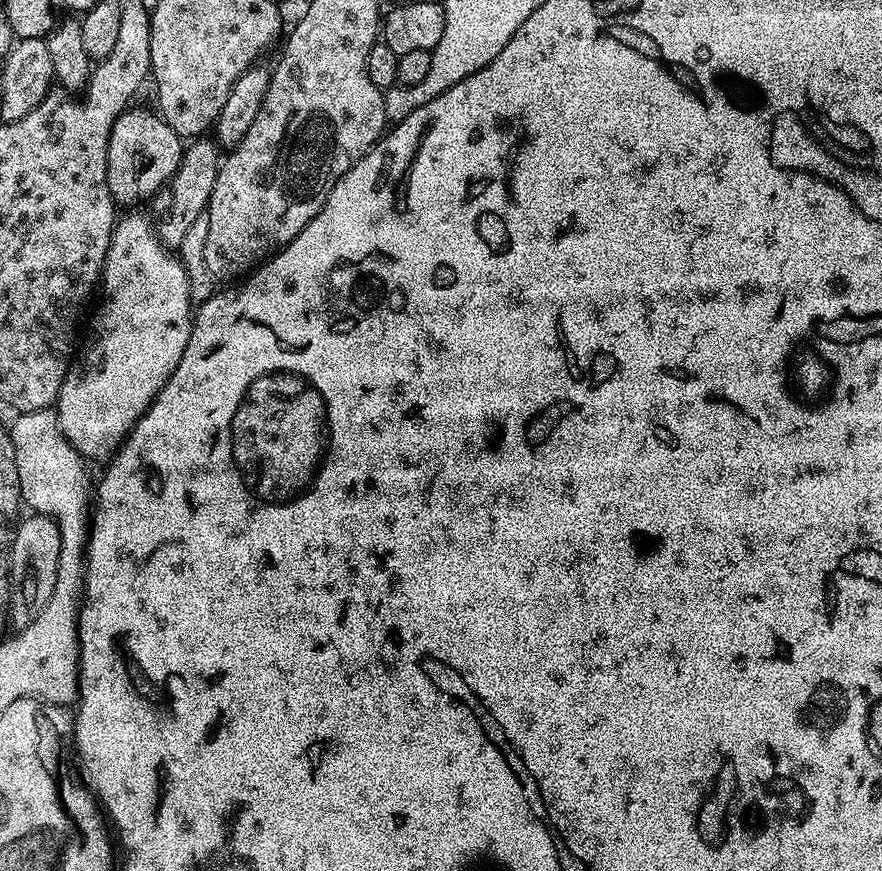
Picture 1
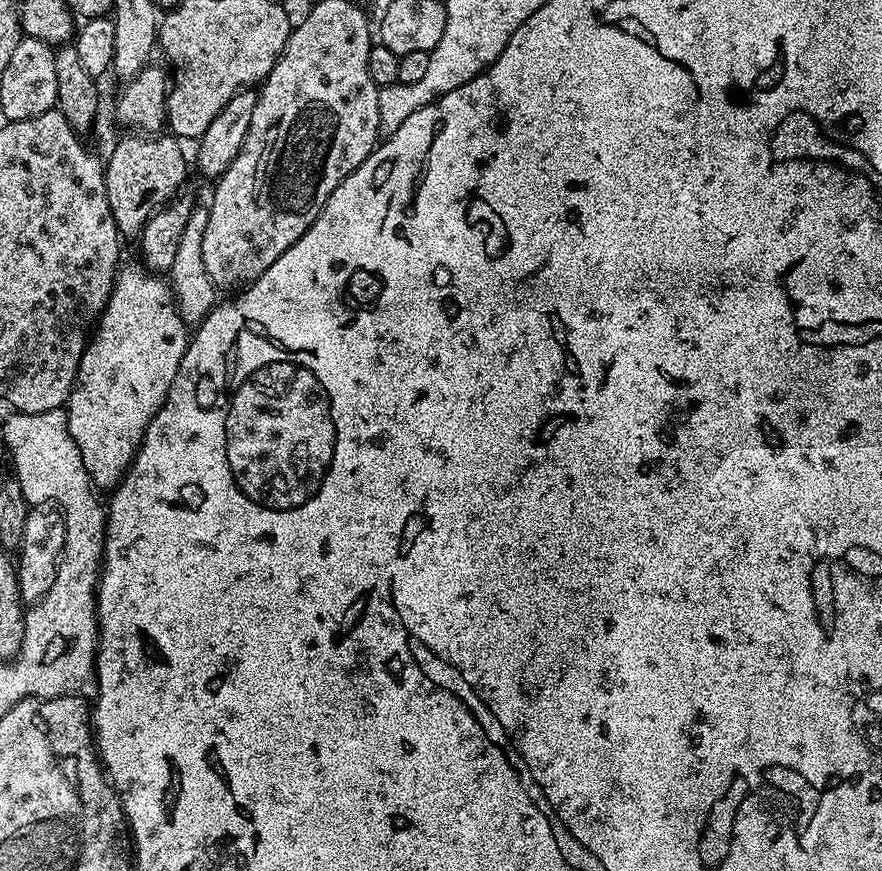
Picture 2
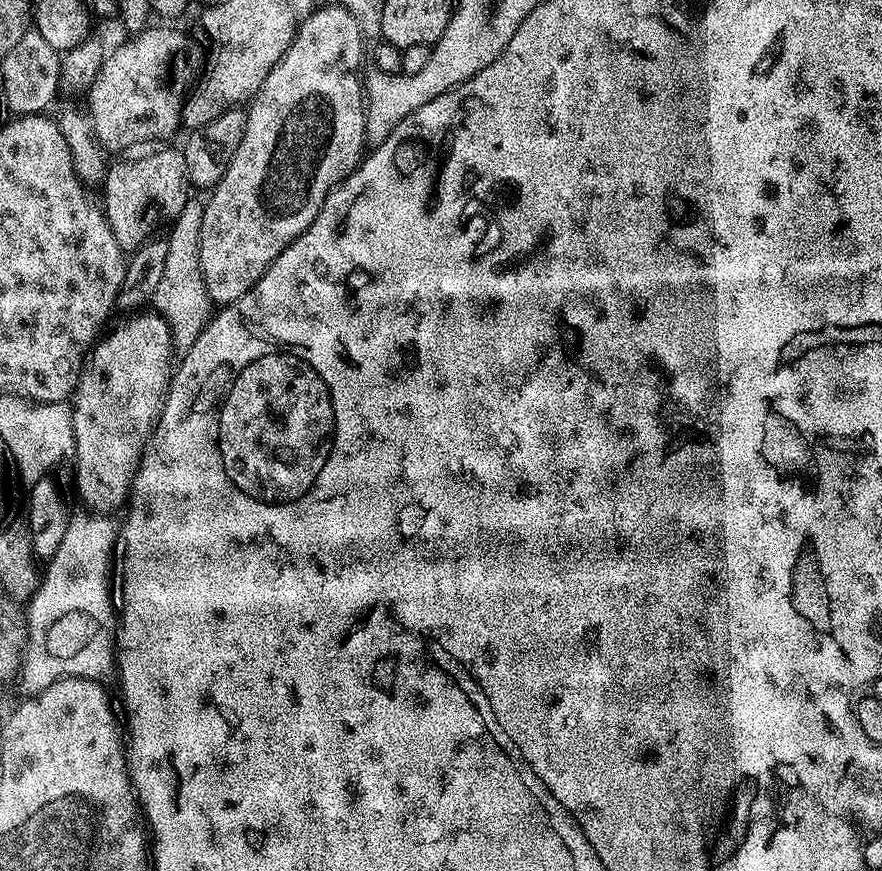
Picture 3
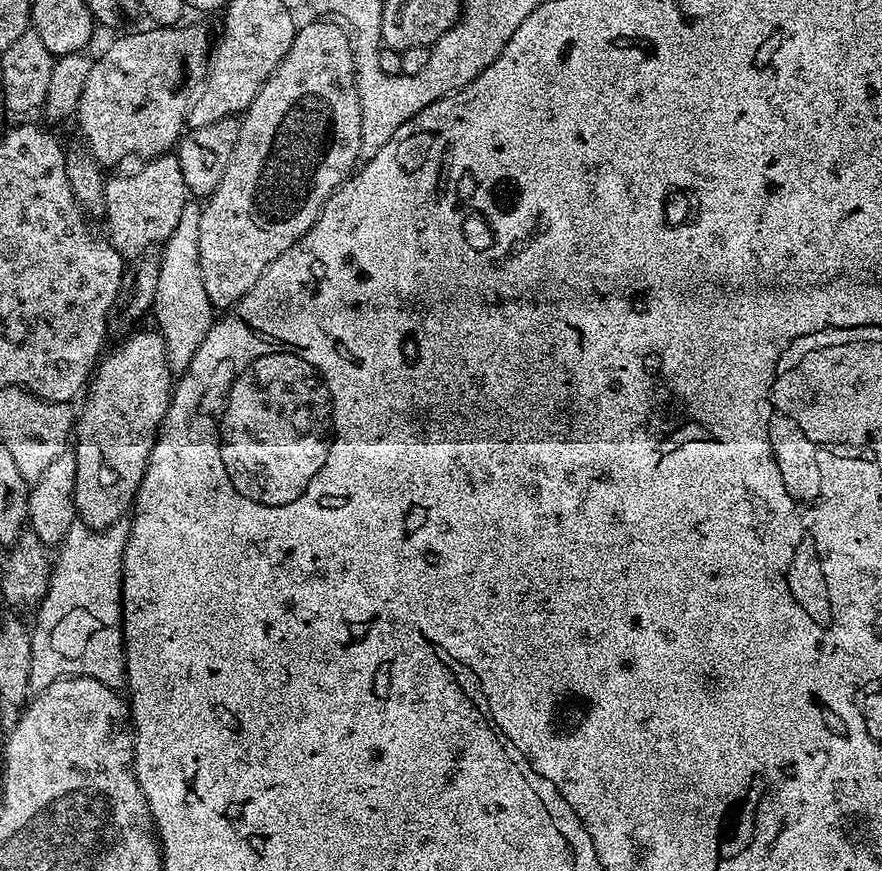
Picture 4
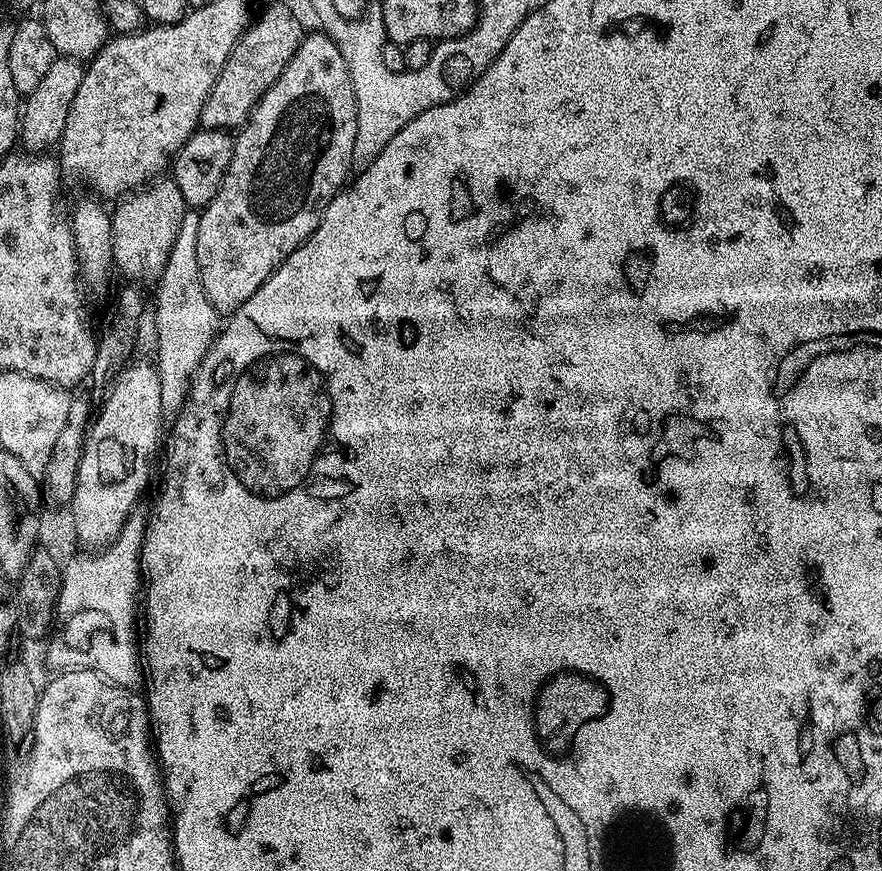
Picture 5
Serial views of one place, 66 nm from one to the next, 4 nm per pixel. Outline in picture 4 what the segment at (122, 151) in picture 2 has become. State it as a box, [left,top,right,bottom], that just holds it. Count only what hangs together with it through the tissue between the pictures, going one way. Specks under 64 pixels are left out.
[104,154,190,258]

